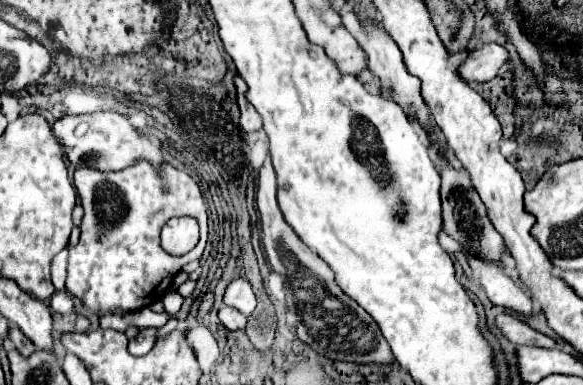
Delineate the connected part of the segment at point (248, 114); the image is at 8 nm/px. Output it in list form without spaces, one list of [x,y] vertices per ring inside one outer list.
[[[235,74],[233,80],[235,80],[235,88],[237,88],[237,104],[239,104],[240,110],[239,128],[245,133],[261,130],[262,118],[259,116],[259,112],[253,108],[253,104],[249,104],[245,98],[245,82],[239,78],[239,74]]]

